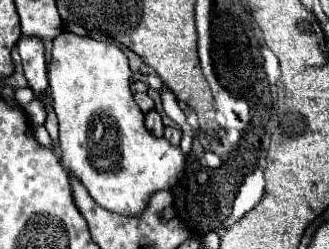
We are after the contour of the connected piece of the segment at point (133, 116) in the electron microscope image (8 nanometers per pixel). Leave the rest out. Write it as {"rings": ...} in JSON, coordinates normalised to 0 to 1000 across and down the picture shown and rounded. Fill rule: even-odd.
{"rings":[[[185,133],[161,157],[161,205],[149,245],[149,382],[161,398],[161,438],[179,478],[179,590],[185,647],[216,679],[246,735],[264,751],[271,783],[319,839],[362,863],[422,863],[459,775],[477,759],[514,759],[544,735],[556,687],[556,622],[544,590],[526,590],[502,558],[465,550],[435,494],[435,454],[422,446],[398,365],[392,317],[429,321],[486,365],[498,345],[477,305],[410,293],[392,277],[386,221],[362,189],[328,165],[295,165],[283,149],[240,149],[228,133]]]}

